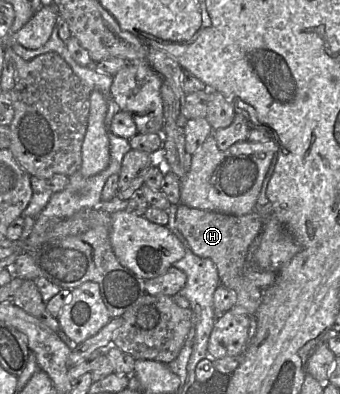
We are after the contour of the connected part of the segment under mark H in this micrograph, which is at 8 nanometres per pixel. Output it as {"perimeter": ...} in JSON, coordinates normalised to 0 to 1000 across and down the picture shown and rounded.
{"perimeter":[[[526,518],[518,571],[571,645],[629,665],[647,716],[694,749],[694,779],[750,805],[771,764],[771,736],[718,701],[732,624],[771,586],[776,558],[756,533],[715,548],[591,533]]]}

